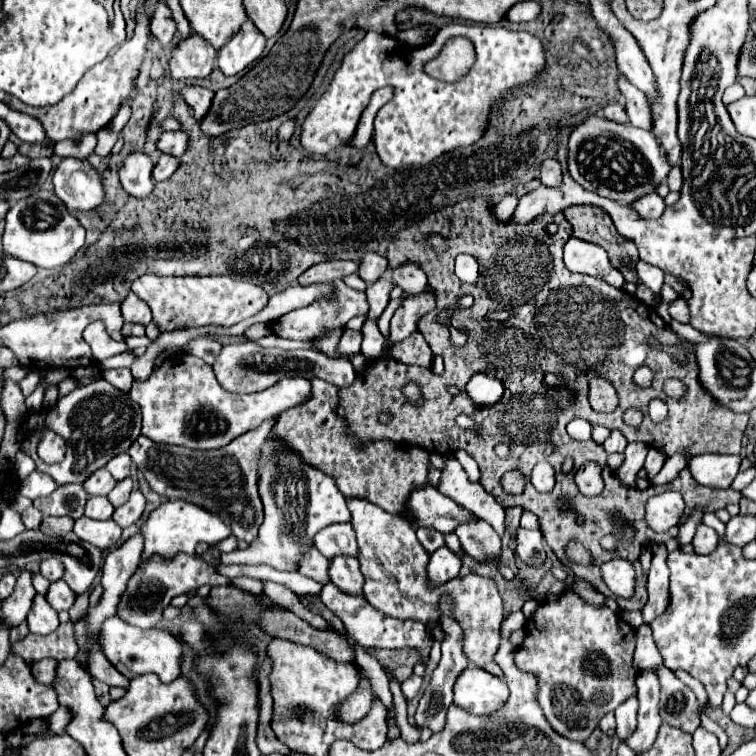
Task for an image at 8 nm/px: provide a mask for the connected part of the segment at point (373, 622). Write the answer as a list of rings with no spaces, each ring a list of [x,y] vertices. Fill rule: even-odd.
[[[329,583],[323,587],[320,592],[320,600],[329,608],[343,623],[345,623],[345,631],[347,635],[359,643],[361,647],[381,647],[381,649],[413,649],[421,655],[419,663],[427,663],[429,661],[429,651],[433,645],[433,639],[427,633],[427,627],[419,621],[411,621],[411,619],[393,619],[387,617],[375,609],[371,609],[371,605],[367,605],[364,596],[353,597],[347,595],[333,584]]]

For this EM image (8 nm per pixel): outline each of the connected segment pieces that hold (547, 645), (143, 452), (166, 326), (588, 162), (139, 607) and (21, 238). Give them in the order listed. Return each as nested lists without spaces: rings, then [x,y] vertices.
[[[563,591],[563,593],[559,595],[559,601],[557,601],[557,603],[541,603],[541,607],[535,611],[535,617],[533,617],[529,623],[525,623],[525,641],[523,641],[523,645],[521,645],[521,647],[517,649],[517,653],[515,653],[515,663],[517,663],[517,667],[523,669],[523,671],[539,673],[539,695],[537,695],[537,699],[539,699],[539,705],[541,705],[545,717],[547,717],[547,721],[551,723],[551,727],[553,727],[557,733],[561,733],[563,737],[583,743],[583,741],[593,733],[593,729],[597,727],[599,719],[601,719],[605,713],[615,711],[627,697],[635,695],[635,675],[637,675],[637,671],[633,669],[633,649],[635,649],[635,629],[631,629],[631,627],[619,617],[619,613],[613,613],[609,607],[599,607],[599,609],[597,609],[597,607],[585,603],[583,599],[579,599],[575,593]]]
[[[273,419],[263,421],[259,429],[253,429],[245,433],[243,437],[237,437],[229,445],[221,449],[211,451],[195,451],[195,449],[183,449],[177,445],[163,445],[155,443],[149,437],[139,437],[131,447],[129,455],[137,469],[147,479],[149,487],[167,497],[167,499],[185,499],[191,501],[217,517],[223,517],[227,525],[231,527],[231,533],[251,543],[257,537],[257,531],[263,523],[263,503],[259,497],[259,449],[265,443]]]
[[[150,273],[139,277],[133,283],[131,291],[147,305],[151,305],[153,323],[157,323],[161,333],[189,327],[205,327],[205,325],[233,327],[235,323],[259,313],[269,301],[269,295],[263,291],[263,287],[241,279],[233,279],[229,275],[163,277]]]
[[[589,117],[569,137],[569,173],[589,191],[623,205],[633,205],[639,197],[655,193],[659,183],[667,179],[671,163],[659,145],[659,139],[645,129],[621,125],[603,117]]]
[[[177,555],[173,561],[165,563],[161,557],[151,557],[147,561],[143,561],[139,565],[139,569],[135,571],[135,575],[129,579],[127,591],[121,597],[119,603],[119,617],[123,621],[127,621],[129,625],[141,627],[141,629],[151,629],[161,621],[161,611],[169,605],[169,601],[175,595],[199,589],[201,585],[227,585],[229,579],[221,577],[213,565],[209,565],[203,559],[195,559],[193,555]]]
[[[39,191],[19,203],[15,203],[5,217],[3,251],[21,261],[33,263],[35,267],[55,269],[65,265],[75,257],[75,253],[85,243],[83,225],[67,211],[63,201],[57,199],[53,191]]]

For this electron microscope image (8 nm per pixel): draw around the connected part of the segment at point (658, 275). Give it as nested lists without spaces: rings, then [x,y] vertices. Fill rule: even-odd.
[[[639,261],[637,263],[637,275],[641,279],[641,283],[645,283],[649,289],[653,289],[653,293],[659,293],[661,291],[661,285],[663,285],[663,277],[665,273],[659,271],[657,267],[645,263],[645,261]]]

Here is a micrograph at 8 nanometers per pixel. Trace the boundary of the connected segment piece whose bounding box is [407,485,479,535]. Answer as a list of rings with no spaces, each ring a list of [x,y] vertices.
[[[433,485],[415,489],[407,501],[407,509],[415,515],[415,527],[433,527],[443,535],[453,533],[461,523],[479,521],[449,497],[443,497]]]

